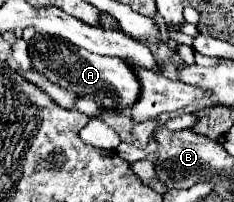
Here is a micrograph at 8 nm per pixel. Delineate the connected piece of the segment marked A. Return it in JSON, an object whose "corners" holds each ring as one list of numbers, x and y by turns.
{"corners":[[35,34,29,40,29,58,35,70,45,74,51,82,57,82,61,88,71,90,79,96,101,96,99,104,103,110,121,112,137,100,139,80,133,70,119,58,85,52,83,48,77,48,67,40,41,34]]}

